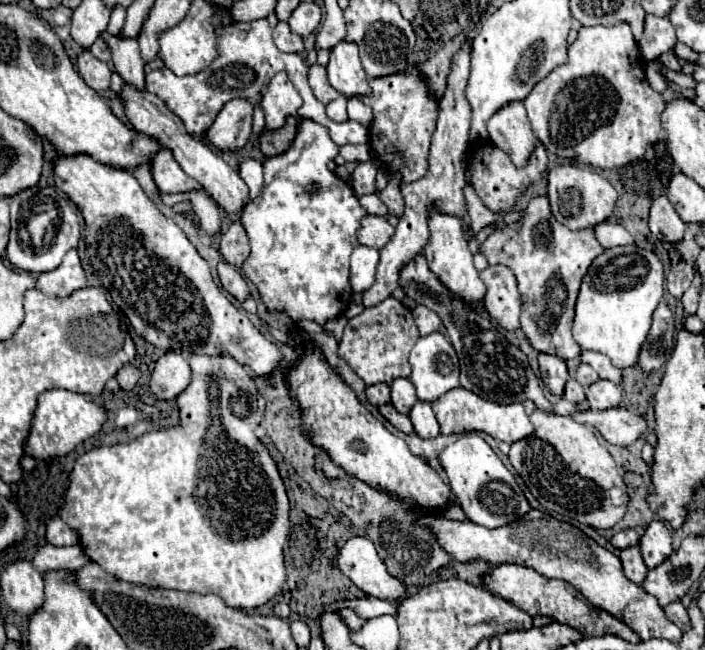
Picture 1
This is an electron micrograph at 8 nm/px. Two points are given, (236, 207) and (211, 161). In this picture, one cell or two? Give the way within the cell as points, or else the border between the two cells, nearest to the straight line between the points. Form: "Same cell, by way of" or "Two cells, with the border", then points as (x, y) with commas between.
Same cell, by way of (237, 197)

